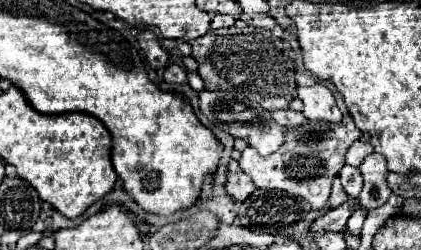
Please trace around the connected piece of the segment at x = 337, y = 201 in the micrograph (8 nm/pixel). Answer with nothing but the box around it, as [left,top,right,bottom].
[329,176,347,207]

